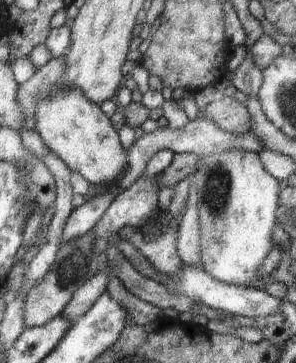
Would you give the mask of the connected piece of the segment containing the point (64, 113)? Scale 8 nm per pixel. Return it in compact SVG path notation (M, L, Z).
M62 86L55 97L41 99L35 107L35 129L50 151L53 151L71 172L79 173L92 186L107 187L115 183L126 169L128 153L119 141L118 131L113 128L111 120L101 111L100 106L89 101L79 89L65 89Z

